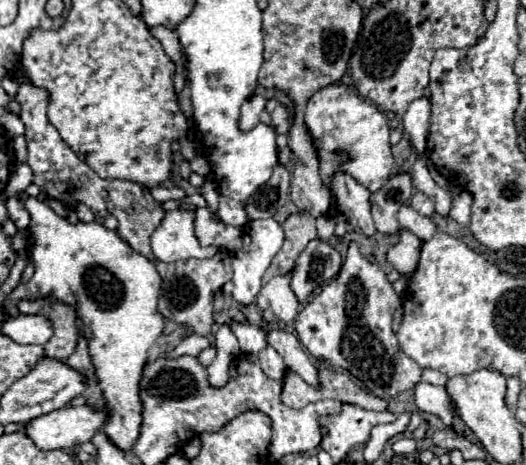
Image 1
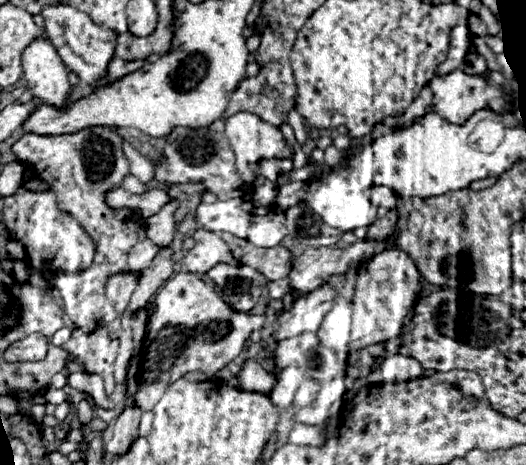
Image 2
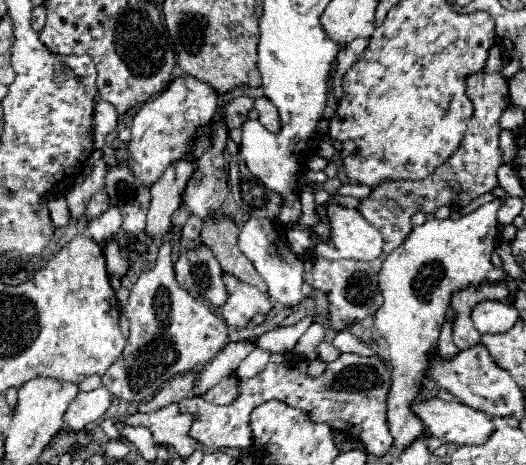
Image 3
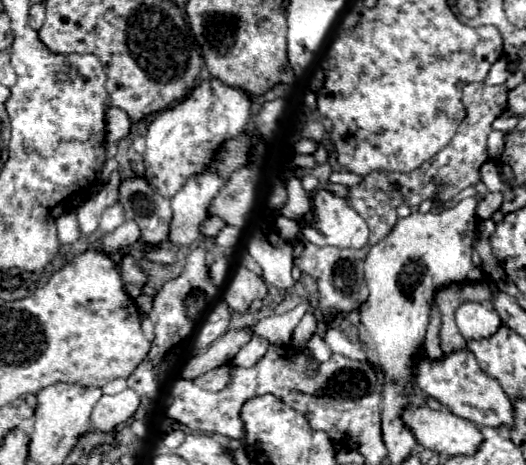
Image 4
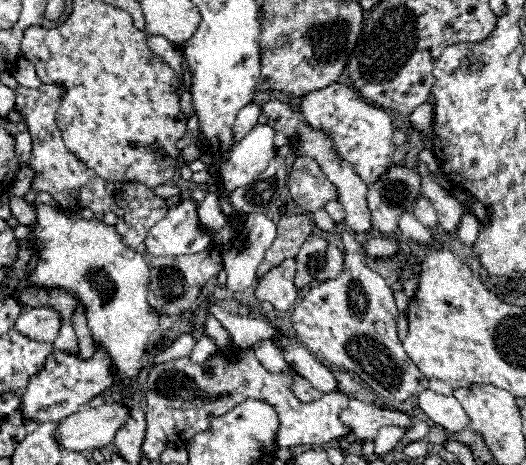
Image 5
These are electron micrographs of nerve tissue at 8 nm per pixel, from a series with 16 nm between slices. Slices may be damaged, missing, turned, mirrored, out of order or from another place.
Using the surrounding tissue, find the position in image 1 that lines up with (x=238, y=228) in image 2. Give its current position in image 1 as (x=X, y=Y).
(x=261, y=264)

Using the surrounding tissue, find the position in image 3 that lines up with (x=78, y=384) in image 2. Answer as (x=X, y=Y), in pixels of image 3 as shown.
(x=145, y=452)

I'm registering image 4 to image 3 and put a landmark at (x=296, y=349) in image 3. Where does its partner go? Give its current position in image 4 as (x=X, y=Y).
(x=292, y=342)

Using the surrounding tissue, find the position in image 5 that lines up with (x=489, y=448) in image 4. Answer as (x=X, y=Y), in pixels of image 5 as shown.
(x=46, y=444)

